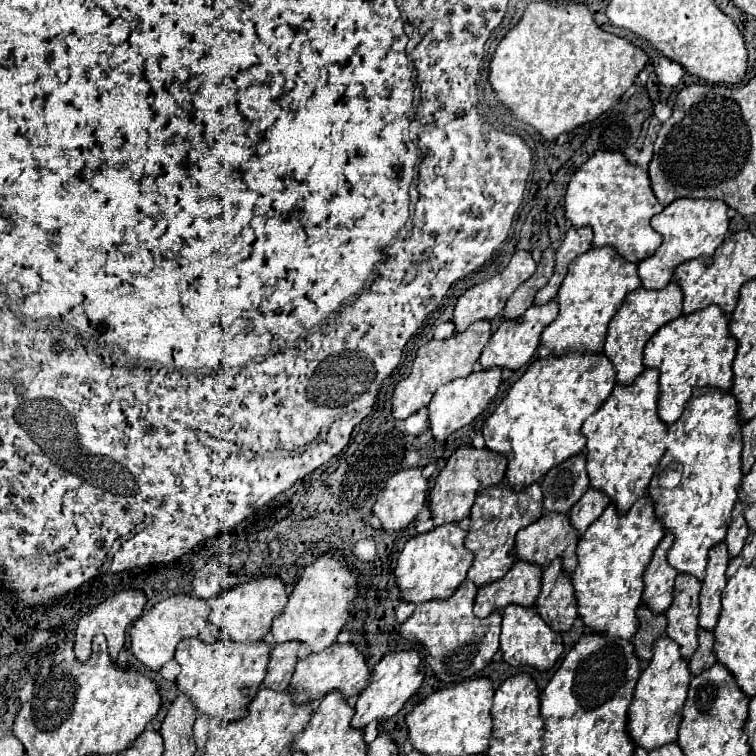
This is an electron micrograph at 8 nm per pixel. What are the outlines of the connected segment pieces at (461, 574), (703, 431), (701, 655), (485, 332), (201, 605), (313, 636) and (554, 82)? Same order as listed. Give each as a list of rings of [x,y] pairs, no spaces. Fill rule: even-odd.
[[[443,524],[427,534],[413,536],[403,552],[399,554],[397,566],[395,566],[395,584],[401,592],[403,602],[429,602],[439,598],[449,598],[459,584],[467,578],[467,570],[471,566],[471,552],[463,546],[467,532],[461,530],[457,524]]]
[[[699,388],[693,392],[691,400],[687,402],[687,408],[679,416],[675,424],[669,426],[669,446],[661,458],[659,474],[669,464],[681,466],[681,482],[667,490],[661,486],[661,482],[655,482],[655,478],[649,484],[647,496],[653,502],[655,516],[663,524],[665,530],[673,532],[675,540],[667,552],[667,562],[679,572],[695,576],[699,582],[703,582],[705,566],[707,566],[707,554],[709,550],[725,540],[727,526],[731,522],[731,510],[735,502],[739,500],[739,482],[741,482],[741,422],[739,422],[739,404],[731,392],[721,392],[715,388]]]
[[[699,630],[699,646],[697,646],[695,654],[689,660],[691,674],[705,672],[713,664],[715,664],[715,656],[713,656],[713,634],[705,632],[705,630]]]
[[[479,320],[479,322],[471,324],[465,332],[455,334],[449,340],[431,340],[425,346],[421,346],[417,350],[417,358],[413,360],[411,374],[405,380],[401,380],[393,392],[393,398],[391,398],[393,418],[397,418],[397,420],[409,418],[411,414],[419,412],[421,408],[425,408],[429,404],[431,396],[435,394],[435,390],[441,384],[447,384],[455,378],[469,376],[473,372],[473,364],[479,360],[489,338],[491,338],[491,324],[487,320]]]
[[[175,594],[159,604],[155,604],[149,612],[145,612],[139,620],[133,622],[129,636],[131,636],[131,652],[133,656],[145,664],[151,670],[161,670],[165,662],[173,658],[175,646],[185,638],[199,638],[207,644],[213,644],[219,640],[221,632],[219,628],[211,626],[207,620],[209,616],[209,604],[201,598],[193,598],[187,594]]]
[[[337,552],[319,556],[311,566],[305,568],[299,582],[293,586],[285,612],[273,620],[273,640],[283,642],[301,642],[309,648],[309,654],[317,654],[329,648],[345,622],[351,618],[349,610],[357,600],[357,572],[349,570],[345,560]]]
[[[533,2],[527,6],[521,22],[509,30],[497,46],[489,64],[489,84],[499,102],[509,110],[511,118],[533,126],[543,140],[553,142],[561,134],[569,134],[577,126],[591,122],[613,108],[625,90],[633,86],[645,64],[647,54],[639,46],[597,28],[591,12],[583,4],[555,8],[545,2]]]

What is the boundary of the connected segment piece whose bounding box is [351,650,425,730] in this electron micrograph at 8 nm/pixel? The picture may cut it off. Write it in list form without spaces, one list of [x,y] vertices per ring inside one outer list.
[[[417,650],[409,652],[391,652],[377,662],[377,666],[371,670],[371,684],[359,694],[355,704],[355,716],[351,720],[351,726],[357,730],[363,730],[369,722],[385,722],[391,716],[395,716],[403,704],[419,690],[423,682],[423,660]]]

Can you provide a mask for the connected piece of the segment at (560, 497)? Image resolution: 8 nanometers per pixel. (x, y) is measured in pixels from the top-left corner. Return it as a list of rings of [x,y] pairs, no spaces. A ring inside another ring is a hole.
[[[573,456],[559,468],[549,470],[541,482],[543,514],[569,512],[571,506],[587,492],[589,476],[585,472],[585,456]]]

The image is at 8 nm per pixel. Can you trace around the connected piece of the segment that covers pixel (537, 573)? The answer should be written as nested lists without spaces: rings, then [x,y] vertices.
[[[515,562],[513,568],[495,584],[479,588],[473,614],[487,618],[491,612],[501,612],[507,604],[533,606],[541,588],[541,568],[527,562]]]

